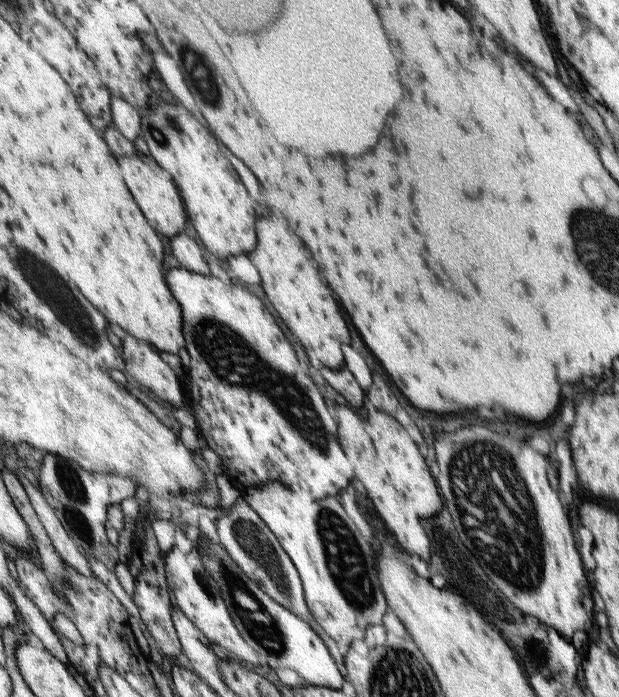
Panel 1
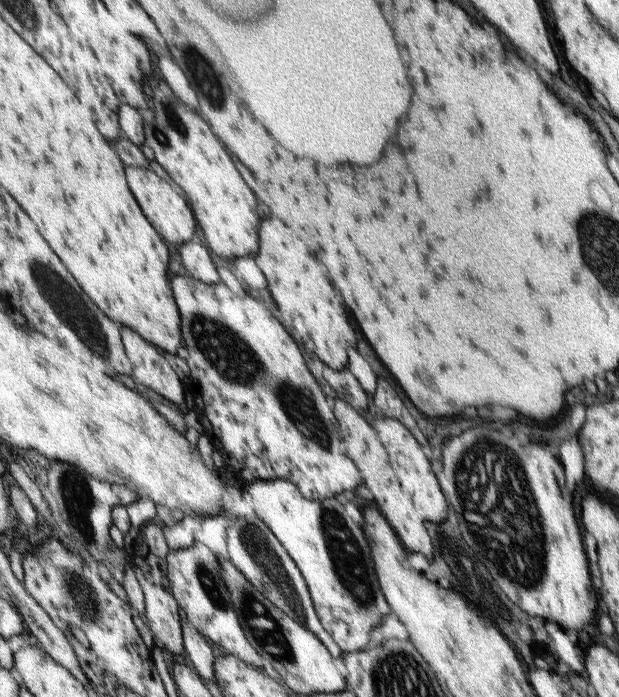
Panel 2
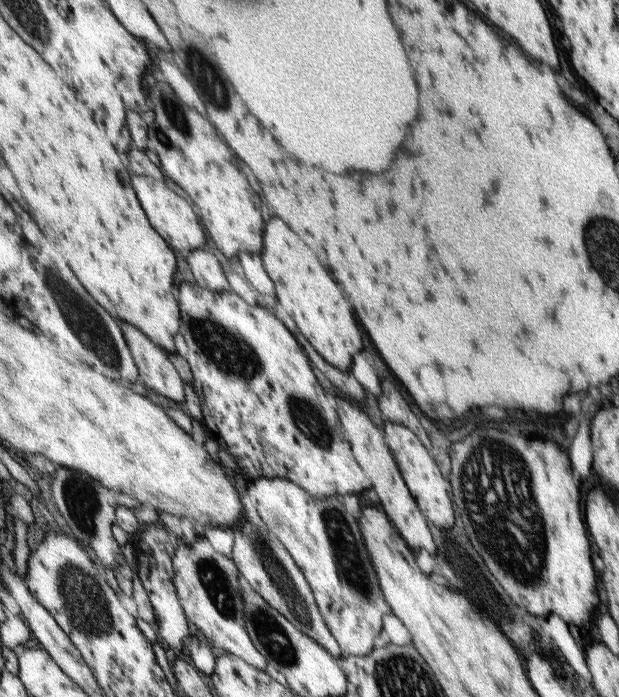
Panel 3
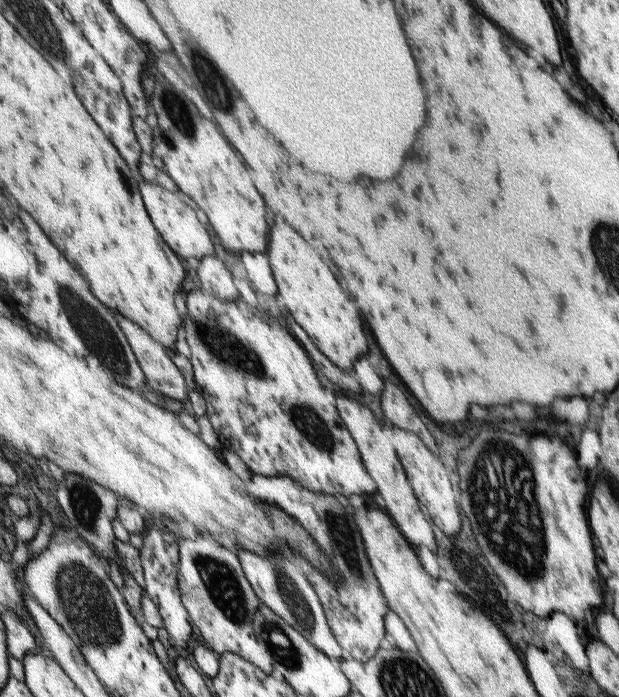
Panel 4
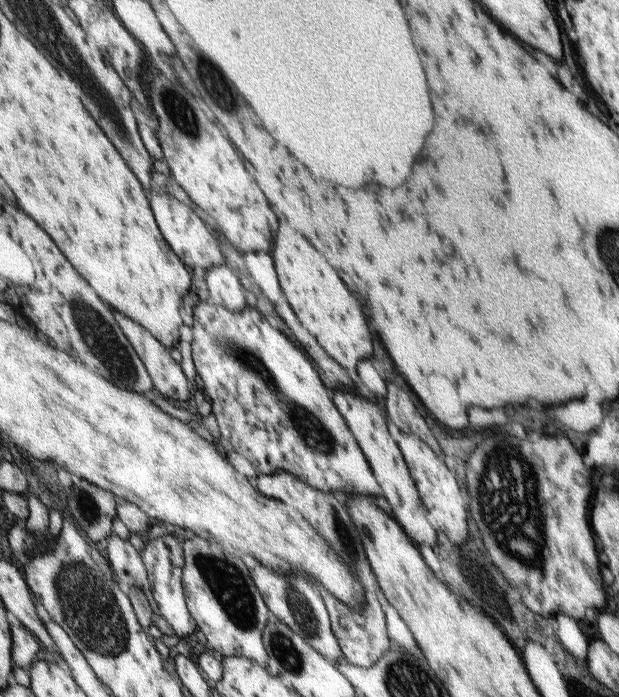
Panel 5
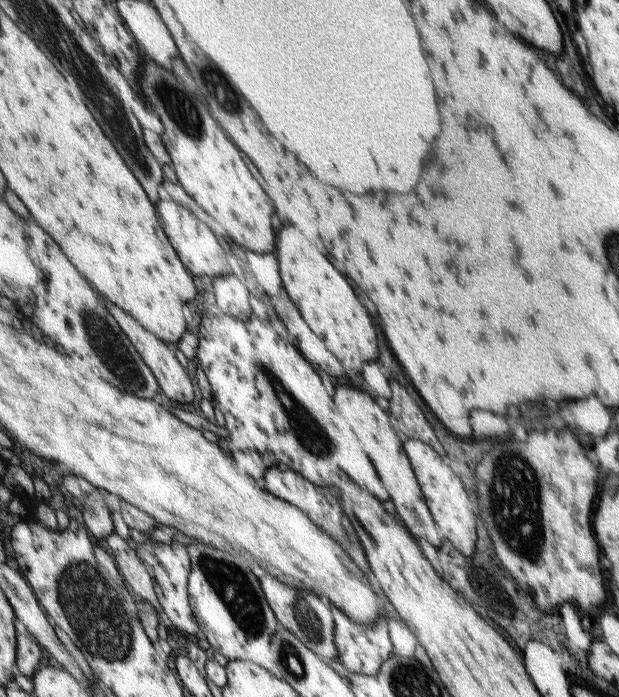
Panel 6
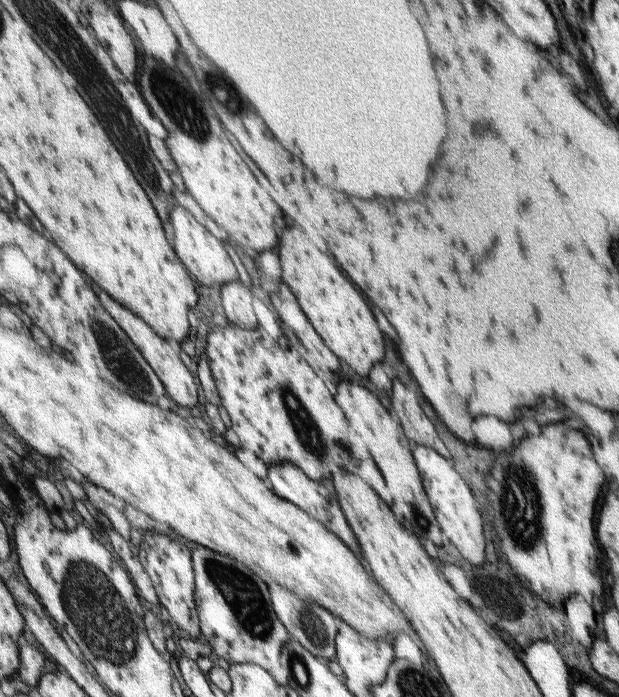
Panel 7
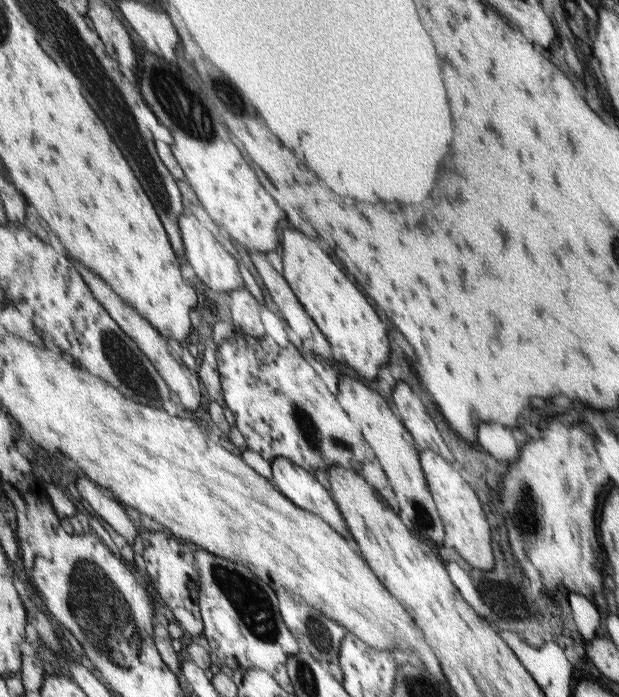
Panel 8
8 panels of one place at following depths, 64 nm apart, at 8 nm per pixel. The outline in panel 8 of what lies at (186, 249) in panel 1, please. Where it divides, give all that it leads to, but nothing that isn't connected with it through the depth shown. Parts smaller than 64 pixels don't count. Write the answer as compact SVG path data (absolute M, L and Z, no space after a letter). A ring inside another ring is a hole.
M246 288L235 290L229 296L230 313L236 330L253 337L264 337L265 326L259 314L261 304L255 300L255 296Z

